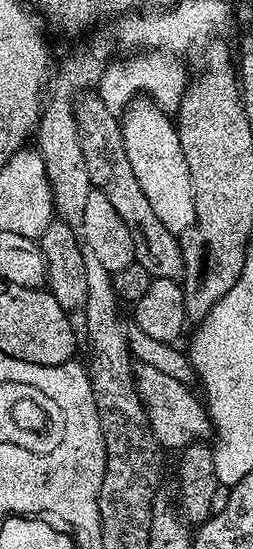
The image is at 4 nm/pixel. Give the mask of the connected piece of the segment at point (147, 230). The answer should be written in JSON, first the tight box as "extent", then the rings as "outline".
{"extent":[74,92,184,279],"outline":[[[84,92],[74,102],[74,124],[78,128],[78,144],[82,144],[88,178],[93,187],[114,204],[118,216],[122,216],[134,244],[134,260],[150,272],[152,279],[179,279],[184,272],[180,239],[158,220],[154,208],[150,208],[150,200],[146,200],[146,192],[142,192],[142,184],[138,184],[138,176],[134,176],[134,168],[130,168],[121,119],[106,108],[99,93]]]}

